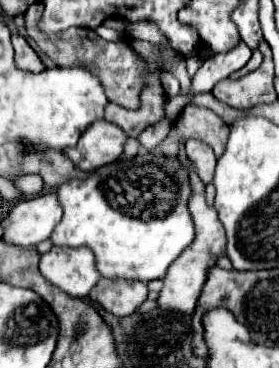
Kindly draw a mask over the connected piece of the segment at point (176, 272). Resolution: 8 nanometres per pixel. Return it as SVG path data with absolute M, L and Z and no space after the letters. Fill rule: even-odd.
M191 171L191 201L189 201L189 209L191 209L191 219L195 221L195 241L191 245L191 249L185 249L167 269L167 275L163 279L163 289L157 297L157 307L163 311L177 311L177 313L193 313L197 297L205 285L207 279L207 271L211 265L215 265L215 257L217 255L225 255L225 231L223 225L217 217L217 211L207 205L205 201L205 185L201 183L201 179L195 175L195 171Z

